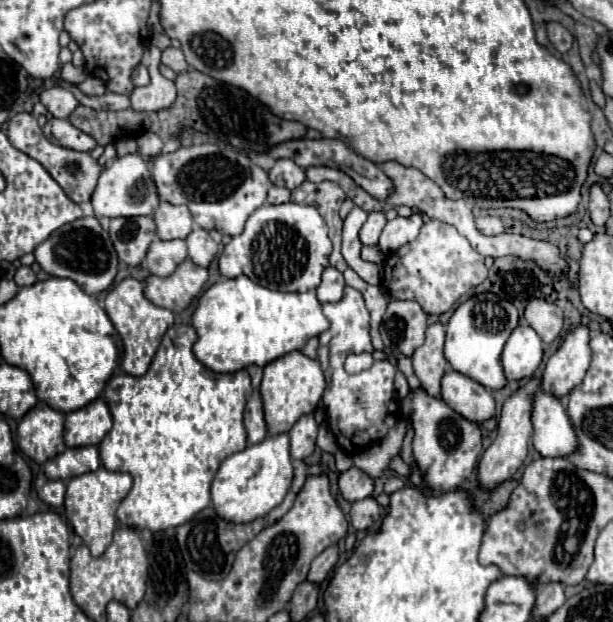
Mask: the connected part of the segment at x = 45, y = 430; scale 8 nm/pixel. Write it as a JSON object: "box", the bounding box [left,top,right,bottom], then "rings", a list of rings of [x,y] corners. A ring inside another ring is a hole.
{"box":[19,402,67,464],"rings":[[[37,402],[19,422],[19,450],[39,464],[61,454],[67,448],[63,440],[63,420],[63,412],[49,408],[45,402]]]}

